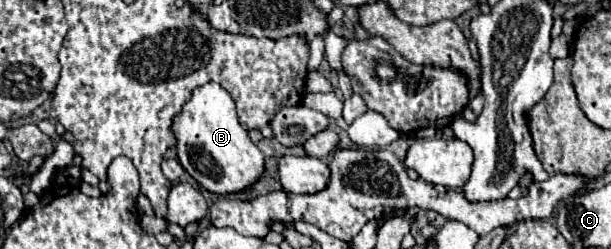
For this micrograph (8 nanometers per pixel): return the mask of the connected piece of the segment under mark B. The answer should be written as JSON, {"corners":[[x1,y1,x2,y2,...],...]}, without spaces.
{"corners":[[219,83,197,87,181,111,173,117,171,131,175,137,177,159,183,169,207,191,227,195,253,185,263,173,263,153,241,127,231,95]]}

